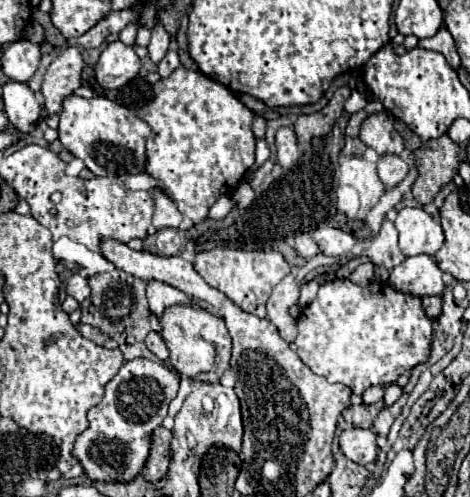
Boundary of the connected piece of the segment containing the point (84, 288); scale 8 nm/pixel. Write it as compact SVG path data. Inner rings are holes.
M73 274L69 280L67 280L67 296L73 296L77 302L83 302L89 294L91 294L91 288L87 284L87 278L83 278L81 274Z

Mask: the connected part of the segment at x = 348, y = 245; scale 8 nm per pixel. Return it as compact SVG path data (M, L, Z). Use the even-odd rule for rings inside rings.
M321 226L313 232L313 240L319 244L321 252L327 256L345 256L351 252L355 246L355 238L341 228L331 228L331 226Z

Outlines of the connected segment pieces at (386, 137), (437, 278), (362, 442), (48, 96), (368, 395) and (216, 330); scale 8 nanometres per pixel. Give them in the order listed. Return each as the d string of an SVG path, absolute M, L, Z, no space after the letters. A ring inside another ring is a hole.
M385 110L369 114L361 122L359 138L365 146L373 148L379 156L381 154L401 154L403 150L403 138L393 126L393 116Z
M427 254L405 258L399 266L391 270L391 276L387 280L395 290L413 294L413 296L431 296L431 294L443 294L443 272L435 264L435 260Z
M347 428L339 436L339 446L349 460L357 464L369 464L377 460L379 452L375 438L375 432L369 428Z
M67 48L51 62L41 86L41 94L45 98L43 102L45 118L51 114L59 114L63 98L81 86L81 70L83 58L79 48Z
M389 385L383 387L369 387L363 394L362 399L363 403L369 405L376 403L377 401L383 398L384 392Z
M171 306L159 316L159 336L165 340L169 350L171 366L185 378L197 378L201 374L213 374L213 382L229 368L231 358L231 336L225 320L197 306Z

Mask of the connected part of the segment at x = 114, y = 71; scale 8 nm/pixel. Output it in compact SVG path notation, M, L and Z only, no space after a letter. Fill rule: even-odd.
M121 40L109 42L99 56L95 66L95 80L101 88L121 88L137 76L141 60L135 54L133 46L123 44Z

